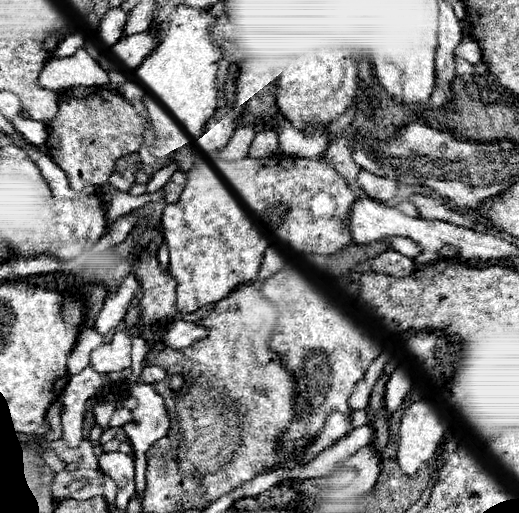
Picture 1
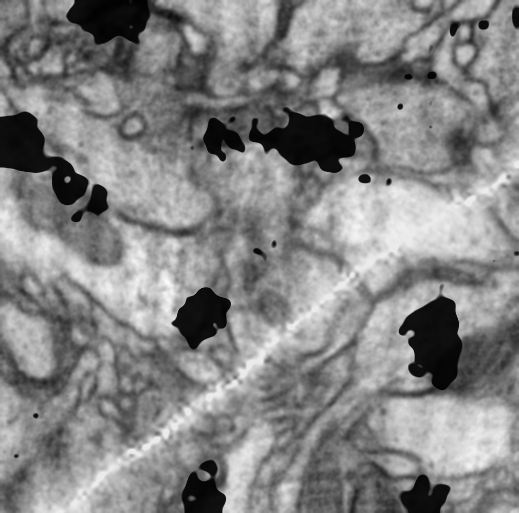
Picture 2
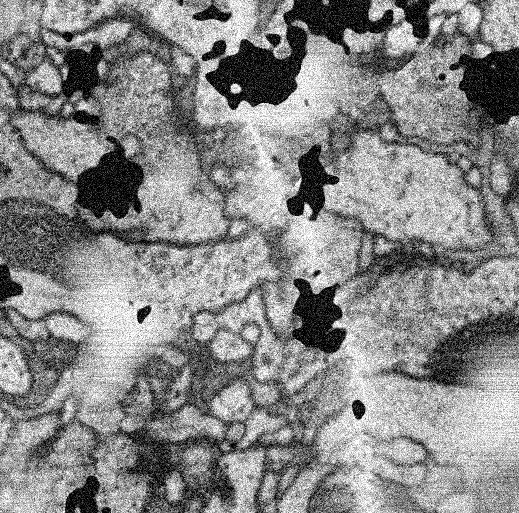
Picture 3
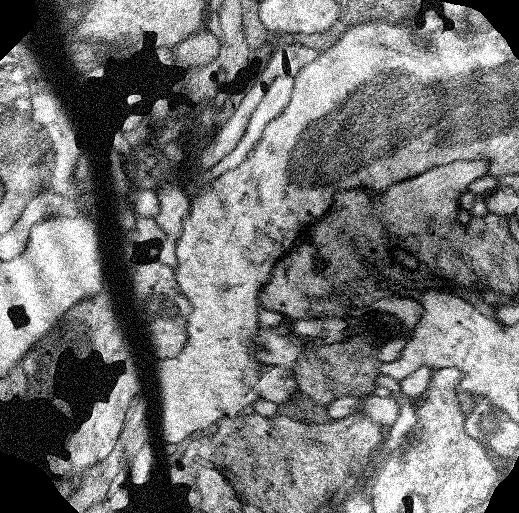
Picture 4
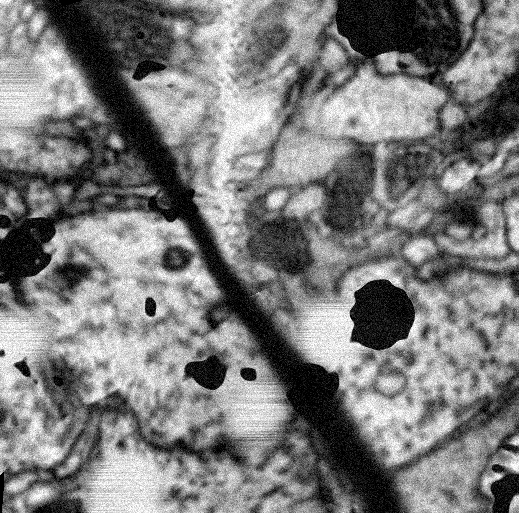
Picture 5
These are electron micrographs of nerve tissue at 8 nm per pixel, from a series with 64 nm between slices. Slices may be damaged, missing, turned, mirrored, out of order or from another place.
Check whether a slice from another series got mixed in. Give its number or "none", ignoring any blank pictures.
5

